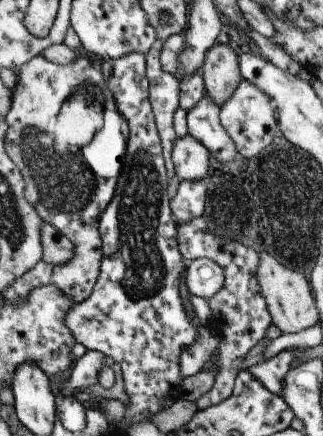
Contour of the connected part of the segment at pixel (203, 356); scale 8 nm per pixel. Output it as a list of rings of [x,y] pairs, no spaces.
[[[198,326],[197,337],[192,346],[182,351],[180,372],[182,378],[194,376],[205,370],[210,364],[212,354],[219,347],[219,337],[212,332],[209,326]]]

